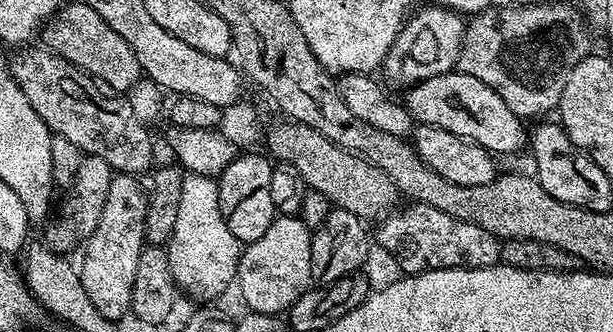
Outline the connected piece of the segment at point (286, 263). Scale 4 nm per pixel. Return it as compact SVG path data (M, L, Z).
M279 215L261 239L250 242L240 252L237 287L250 312L286 314L304 291L312 288L311 234L298 215Z

